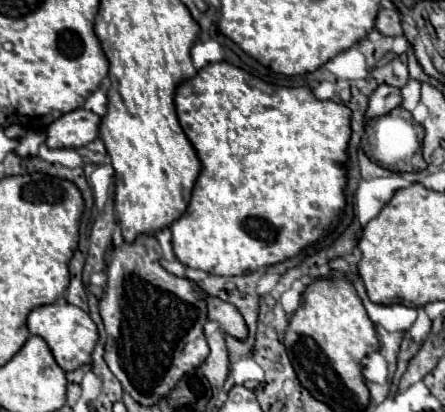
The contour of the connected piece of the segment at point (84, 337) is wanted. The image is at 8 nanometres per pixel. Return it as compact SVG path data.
M65 299L57 300L52 305L36 307L28 315L28 329L30 329L32 335L38 335L48 343L56 363L64 371L72 371L80 365L90 363L90 353L92 353L92 349L98 341L98 331L96 331L94 321L90 319L90 315L86 311L82 311L80 307L66 303Z

